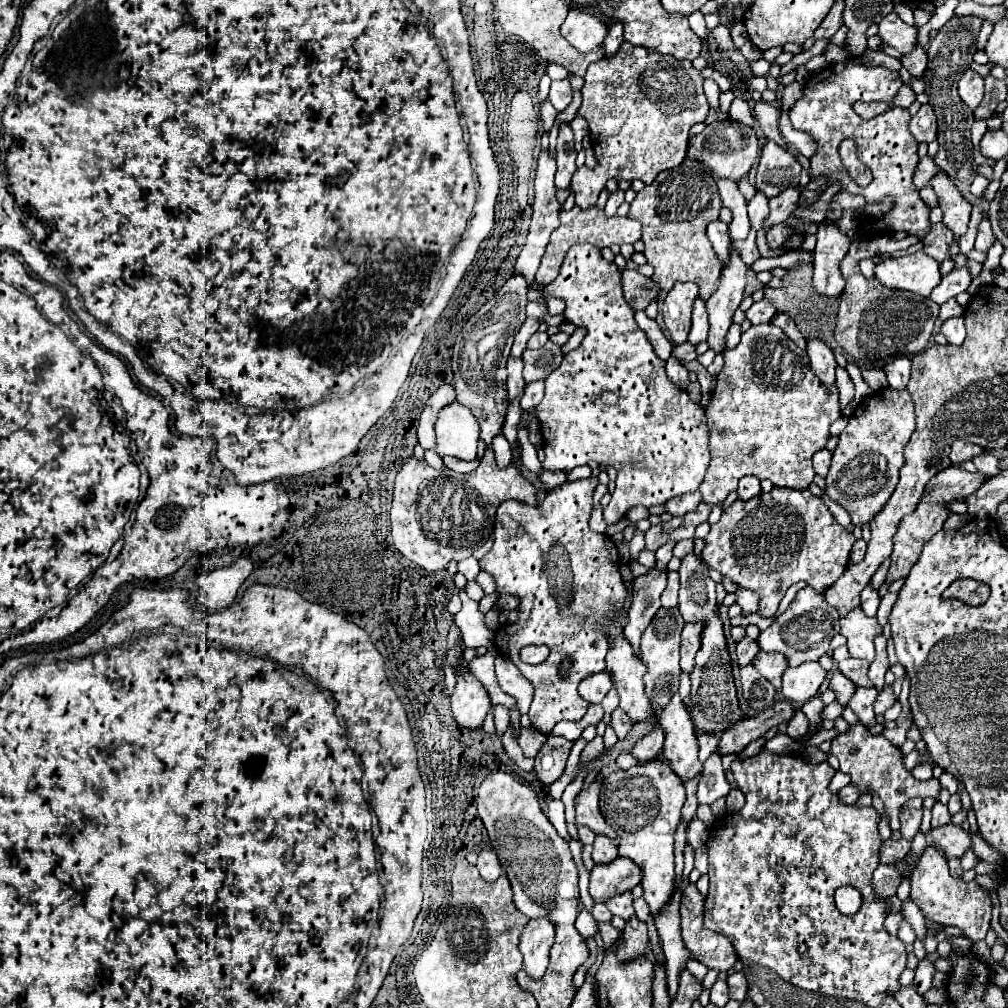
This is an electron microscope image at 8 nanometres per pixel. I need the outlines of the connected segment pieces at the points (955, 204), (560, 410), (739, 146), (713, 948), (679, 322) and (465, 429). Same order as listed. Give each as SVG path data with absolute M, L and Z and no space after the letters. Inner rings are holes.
M939 172L935 178L931 178L929 186L935 190L939 198L939 206L943 210L943 224L955 234L955 236L965 236L969 216L971 216L971 204L961 196L961 192L955 188L953 180L947 178L947 174Z
M577 244L573 246L567 256L565 256L565 262L561 266L561 272L559 276L555 278L555 282L551 286L543 286L541 288L543 294L549 294L549 296L555 296L555 298L563 298L567 308L565 308L565 320L573 322L575 326L585 326L587 328L587 336L585 340L581 342L581 346L573 352L569 352L561 366L545 380L545 398L541 400L541 404L535 408L535 416L541 424L541 434L543 434L543 452L545 452L545 460L543 460L543 468L545 470L561 470L561 472L571 472L575 466L583 466L583 464L589 464L591 460L597 460L601 466L613 466L617 470L617 480L615 480L615 492L613 492L613 498L611 502L605 506L603 514L605 514L605 522L607 524L615 524L619 522L621 518L625 518L627 510L641 504L645 508L649 506L655 506L655 504L665 504L669 498L675 498L679 494L685 494L685 492L695 492L699 488L699 484L703 482L703 476L707 472L707 466L709 466L709 446L707 446L707 418L705 418L705 412L699 404L695 404L689 394L681 388L677 388L665 374L665 362L659 360L653 352L653 346L651 342L647 340L645 332L639 330L635 318L633 318L633 310L631 306L627 306L625 298L623 298L623 290L621 290L621 270L613 264L613 262L607 262L601 258L601 250L597 250L595 246L591 244Z
M725 118L721 122L713 122L713 124L705 126L705 130L689 144L687 158L707 164L713 170L715 178L739 180L745 174L749 174L749 170L757 164L757 160L759 160L759 140L757 140L753 128L749 128L749 126L745 126L737 120Z
M689 884L681 898L681 930L685 948L707 968L727 972L737 962L735 948L725 936L715 934L703 926L703 904L705 898L693 884Z
M693 282L675 284L663 302L663 320L671 334L673 344L687 342L691 328L691 306L699 296L699 288Z
M453 402L439 412L435 422L435 452L445 456L455 456L459 460L475 460L477 442L479 442L479 424L471 410Z

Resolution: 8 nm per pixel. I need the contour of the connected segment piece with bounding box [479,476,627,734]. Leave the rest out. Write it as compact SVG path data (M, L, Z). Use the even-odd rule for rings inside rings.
M593 476L571 484L565 482L553 492L549 492L537 506L525 506L523 502L515 500L503 502L497 510L495 520L495 544L479 562L481 570L489 572L495 578L499 594L513 594L521 598L521 604L517 608L521 612L521 620L499 628L495 634L495 646L533 684L535 698L529 708L529 718L533 726L543 734L549 734L551 728L561 720L577 722L585 716L589 704L579 696L577 686L581 678L605 670L607 620L617 614L617 610L627 598L627 588L619 576L619 554L613 540L607 540L607 536L593 532L587 524L593 508L593 490L597 484L599 480ZM529 644L545 644L551 650L549 658L539 666L523 664L519 658L519 650ZM565 658L569 658L571 668L563 672L561 662ZM553 662L557 662L557 672L541 672L551 670Z

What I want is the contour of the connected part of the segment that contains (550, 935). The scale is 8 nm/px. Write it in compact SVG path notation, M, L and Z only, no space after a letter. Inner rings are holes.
M547 918L529 920L523 928L519 950L523 954L523 970L533 978L541 978L549 964L549 950L555 942L555 924Z

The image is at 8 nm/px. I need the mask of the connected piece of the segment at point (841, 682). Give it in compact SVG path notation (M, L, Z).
M837 670L837 672L831 674L829 690L833 690L835 696L837 696L837 700L839 700L843 706L847 706L849 698L851 698L853 692L855 692L855 686L853 686L853 682L849 682L847 676L843 676L843 674Z

